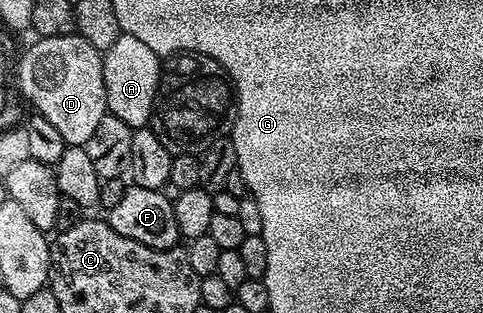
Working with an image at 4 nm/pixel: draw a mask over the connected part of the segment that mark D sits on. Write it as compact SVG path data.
M77 33L36 40L20 58L20 90L28 97L29 104L33 106L31 109L54 124L54 129L61 134L65 146L84 146L88 143L102 116L108 113L101 51Z

